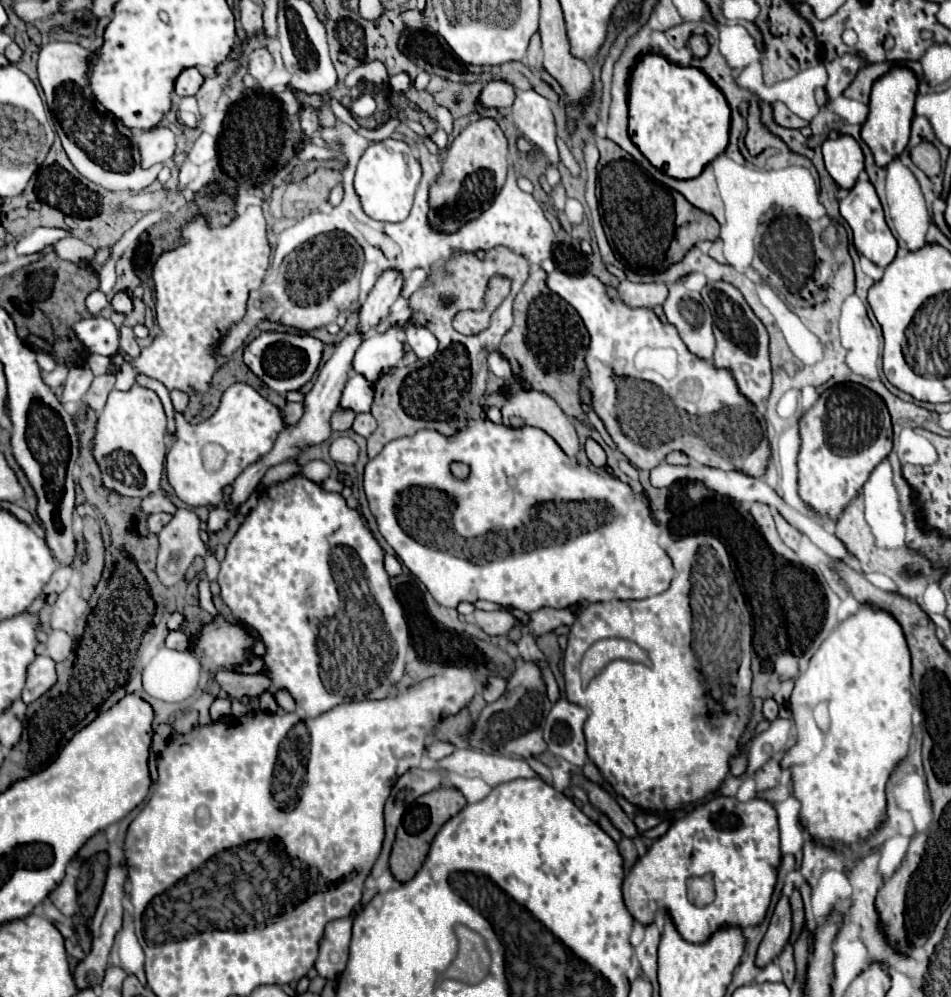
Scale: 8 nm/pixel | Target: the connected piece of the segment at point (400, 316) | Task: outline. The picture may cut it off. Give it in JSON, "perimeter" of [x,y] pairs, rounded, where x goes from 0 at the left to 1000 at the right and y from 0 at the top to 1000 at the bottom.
{"perimeter":[[[423,306],[423,308],[414,308],[414,310],[410,312],[410,316],[408,316],[395,330],[397,330],[397,332],[406,332],[412,324],[421,324],[421,326],[425,326],[429,320],[431,320],[431,310],[429,310],[427,306]]]}

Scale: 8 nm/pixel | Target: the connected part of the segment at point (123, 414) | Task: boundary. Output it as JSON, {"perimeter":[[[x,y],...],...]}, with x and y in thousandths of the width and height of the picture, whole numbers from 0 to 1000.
{"perimeter":[[[141,386],[137,392],[118,390],[111,408],[103,416],[97,440],[97,456],[105,470],[109,488],[132,498],[154,498],[168,492],[175,456],[172,434],[175,416],[162,392],[147,386]]]}

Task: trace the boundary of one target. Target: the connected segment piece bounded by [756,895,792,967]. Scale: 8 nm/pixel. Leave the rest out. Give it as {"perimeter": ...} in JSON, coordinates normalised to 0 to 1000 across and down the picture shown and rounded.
{"perimeter":[[[822,898],[816,906],[808,934],[805,934],[805,938],[797,950],[797,958],[795,958],[797,970],[808,968],[824,952],[824,948],[829,946],[831,934],[833,934],[833,914],[831,914],[829,900]]]}

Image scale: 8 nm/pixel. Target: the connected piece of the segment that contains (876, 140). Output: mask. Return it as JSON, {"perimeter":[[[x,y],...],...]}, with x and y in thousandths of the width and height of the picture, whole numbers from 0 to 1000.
{"perimeter":[[[940,67],[936,73],[932,73],[919,83],[915,95],[915,113],[911,123],[906,125],[906,139],[915,147],[923,168],[932,168],[953,149],[957,139],[957,123],[961,117],[963,91],[965,91],[965,79],[953,67]]]}

